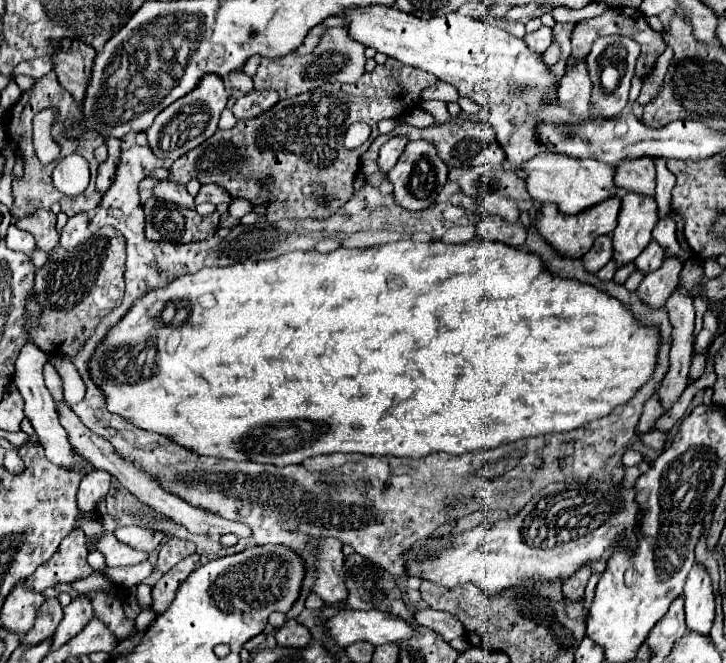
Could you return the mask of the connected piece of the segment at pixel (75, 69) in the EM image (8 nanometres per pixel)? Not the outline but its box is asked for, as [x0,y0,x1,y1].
[55,40,97,106]

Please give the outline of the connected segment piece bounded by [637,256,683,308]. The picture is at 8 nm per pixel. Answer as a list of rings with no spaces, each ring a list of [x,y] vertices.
[[[665,256],[663,266],[659,270],[653,270],[643,278],[637,292],[643,302],[647,302],[653,308],[659,308],[667,302],[669,294],[679,284],[679,274],[683,270],[683,262],[677,256]]]

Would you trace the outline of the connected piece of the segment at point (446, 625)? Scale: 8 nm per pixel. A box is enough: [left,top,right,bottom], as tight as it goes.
[413,608,465,642]

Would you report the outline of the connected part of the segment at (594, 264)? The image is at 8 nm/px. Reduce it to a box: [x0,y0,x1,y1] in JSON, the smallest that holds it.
[583,236,613,272]

